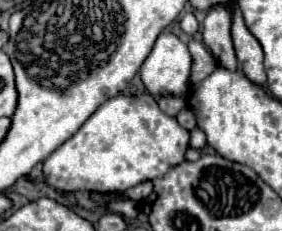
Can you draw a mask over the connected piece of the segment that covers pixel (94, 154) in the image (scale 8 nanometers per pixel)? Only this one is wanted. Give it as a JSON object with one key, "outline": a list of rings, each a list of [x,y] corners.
{"outline":[[[151,94],[115,96],[101,104],[91,118],[43,162],[47,186],[73,192],[117,194],[145,180],[163,178],[169,168],[185,160],[189,132],[179,122],[163,114]]]}

